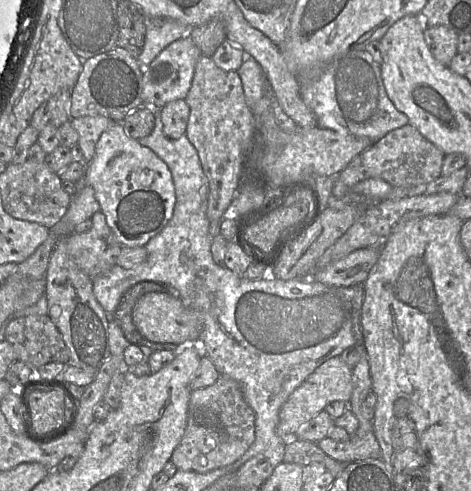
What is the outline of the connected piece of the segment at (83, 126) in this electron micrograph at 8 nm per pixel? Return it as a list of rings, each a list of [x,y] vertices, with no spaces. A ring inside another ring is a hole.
[[[84,116],[71,120],[79,135],[78,144],[83,152],[83,163],[88,165],[93,160],[97,142],[112,122],[104,116]]]

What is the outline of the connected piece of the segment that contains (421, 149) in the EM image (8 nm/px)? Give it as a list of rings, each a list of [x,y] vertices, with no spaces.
[[[408,123],[388,132],[384,137],[373,142],[372,145],[355,156],[339,172],[336,180],[349,189],[369,178],[381,178],[393,187],[426,186],[442,175],[444,157],[445,154],[437,146],[427,140],[413,125]]]

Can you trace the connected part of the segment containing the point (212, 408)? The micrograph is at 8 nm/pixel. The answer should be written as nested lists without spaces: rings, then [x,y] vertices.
[[[220,375],[213,385],[192,391],[187,426],[170,461],[178,470],[198,473],[206,473],[236,462],[255,440],[255,417],[239,383]]]

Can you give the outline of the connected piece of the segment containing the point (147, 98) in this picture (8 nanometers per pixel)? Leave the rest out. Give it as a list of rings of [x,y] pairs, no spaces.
[[[185,36],[172,42],[148,65],[142,73],[142,99],[144,105],[162,108],[166,104],[182,99],[185,100],[192,84],[196,64],[202,56],[200,49],[192,39]]]

